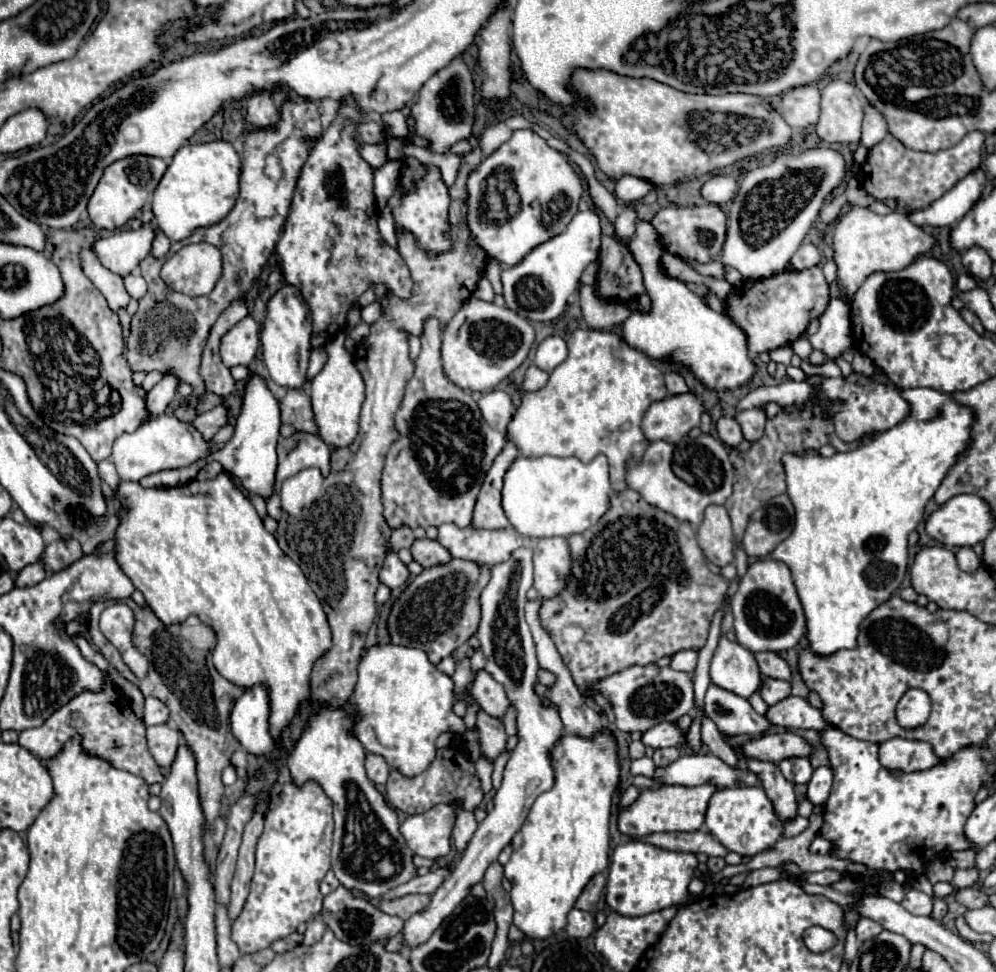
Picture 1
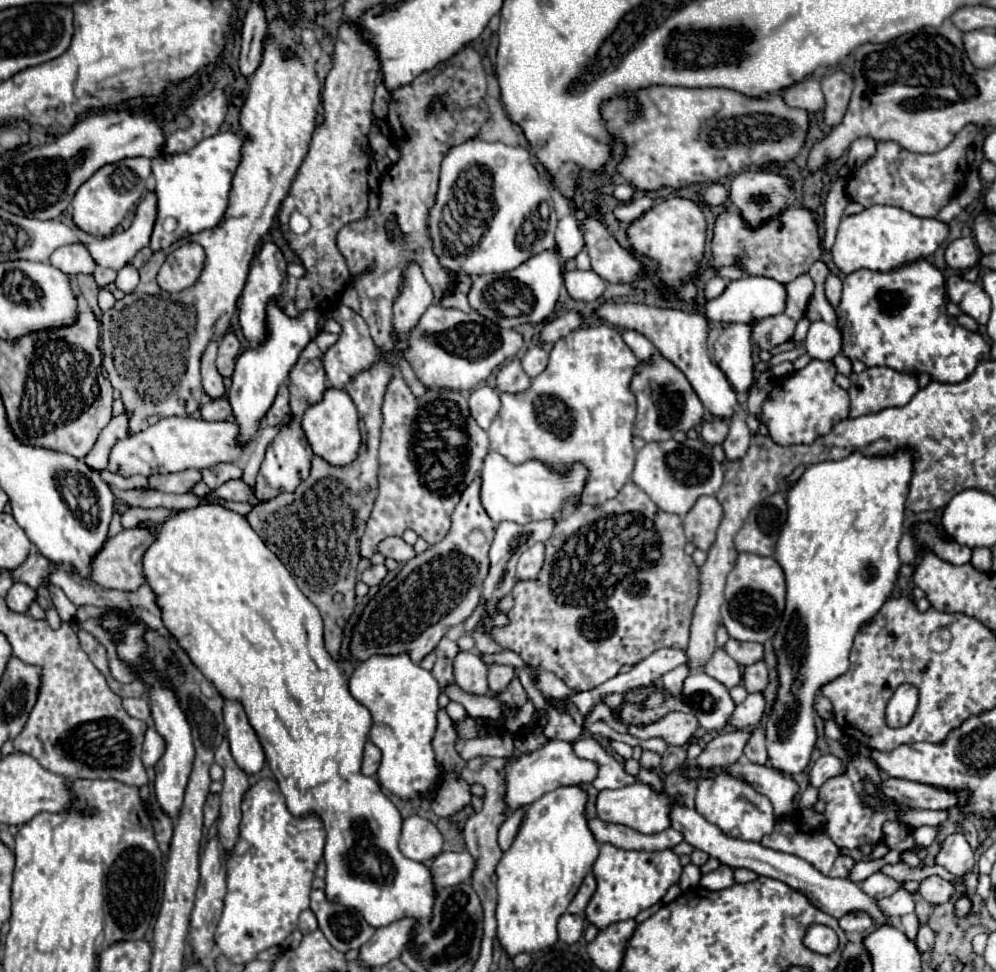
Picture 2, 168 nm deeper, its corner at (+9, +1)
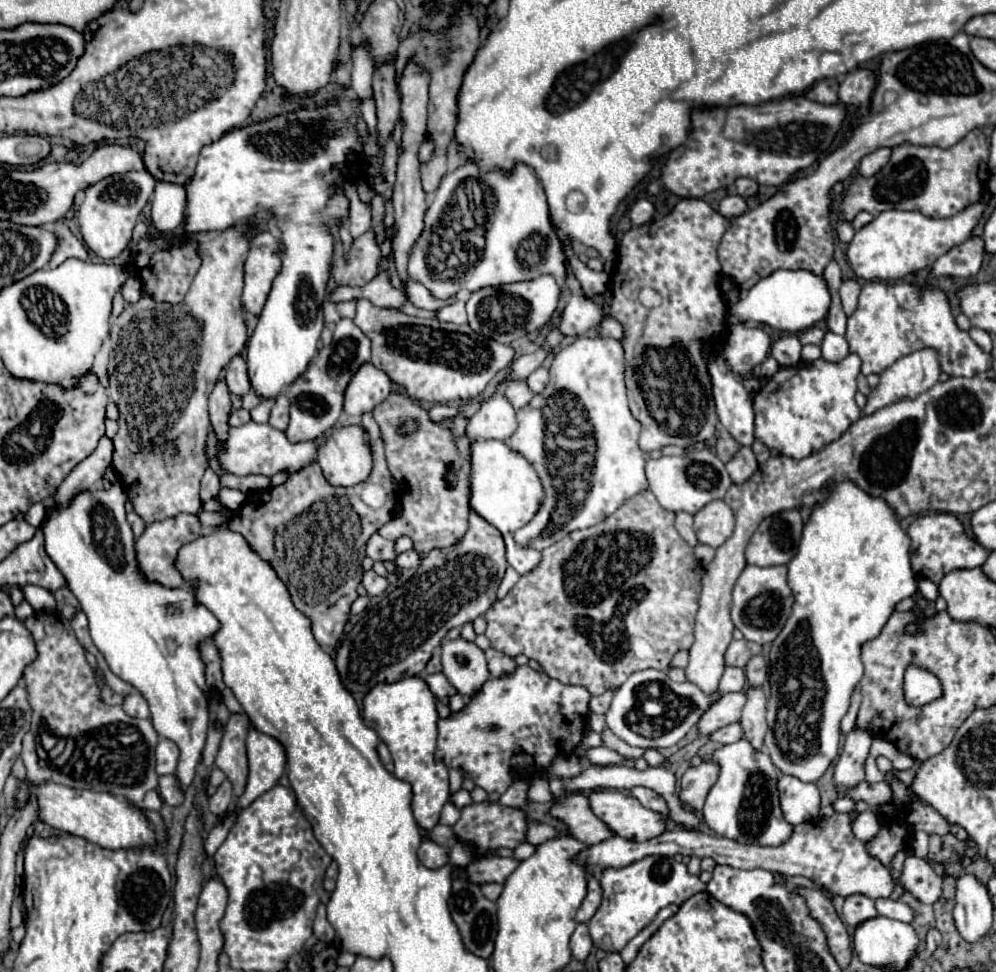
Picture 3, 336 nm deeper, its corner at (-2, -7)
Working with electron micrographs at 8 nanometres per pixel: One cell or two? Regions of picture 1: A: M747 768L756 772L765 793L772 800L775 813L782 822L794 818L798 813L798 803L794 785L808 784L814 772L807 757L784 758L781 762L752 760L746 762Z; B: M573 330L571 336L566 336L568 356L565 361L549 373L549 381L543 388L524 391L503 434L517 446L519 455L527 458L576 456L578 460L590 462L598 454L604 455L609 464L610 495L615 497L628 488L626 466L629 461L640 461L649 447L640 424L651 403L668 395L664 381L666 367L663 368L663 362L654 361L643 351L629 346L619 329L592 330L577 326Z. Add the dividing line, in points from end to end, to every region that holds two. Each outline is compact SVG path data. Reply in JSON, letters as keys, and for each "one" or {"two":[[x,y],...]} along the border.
{"A":{"two":[[778,763],[777,766],[782,774],[793,785]]},"B":"one"}

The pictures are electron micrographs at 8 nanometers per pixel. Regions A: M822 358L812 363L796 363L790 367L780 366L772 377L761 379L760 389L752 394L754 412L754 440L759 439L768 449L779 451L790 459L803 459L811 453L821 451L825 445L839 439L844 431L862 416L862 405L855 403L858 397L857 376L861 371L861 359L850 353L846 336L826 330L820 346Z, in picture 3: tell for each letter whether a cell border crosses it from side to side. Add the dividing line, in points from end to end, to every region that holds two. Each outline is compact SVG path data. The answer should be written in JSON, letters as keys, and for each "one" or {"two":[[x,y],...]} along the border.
{"A":{"two":[[849,354],[836,362],[821,358]]}}

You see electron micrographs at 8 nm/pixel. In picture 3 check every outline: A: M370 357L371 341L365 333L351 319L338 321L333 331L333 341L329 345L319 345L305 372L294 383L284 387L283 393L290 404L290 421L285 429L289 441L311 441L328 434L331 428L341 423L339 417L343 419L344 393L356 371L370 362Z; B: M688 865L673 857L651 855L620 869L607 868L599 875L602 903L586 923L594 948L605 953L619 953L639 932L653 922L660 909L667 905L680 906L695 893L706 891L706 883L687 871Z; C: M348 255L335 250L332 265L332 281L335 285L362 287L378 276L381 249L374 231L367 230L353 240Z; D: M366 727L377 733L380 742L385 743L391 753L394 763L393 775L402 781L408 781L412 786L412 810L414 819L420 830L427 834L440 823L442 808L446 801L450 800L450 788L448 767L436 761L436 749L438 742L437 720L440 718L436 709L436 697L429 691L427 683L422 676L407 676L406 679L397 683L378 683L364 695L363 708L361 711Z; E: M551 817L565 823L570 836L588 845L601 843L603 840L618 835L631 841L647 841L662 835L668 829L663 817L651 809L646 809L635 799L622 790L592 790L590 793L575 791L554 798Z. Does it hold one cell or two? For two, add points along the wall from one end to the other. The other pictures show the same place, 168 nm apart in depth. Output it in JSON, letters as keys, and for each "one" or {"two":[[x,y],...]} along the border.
{"A":"one","B":"one","C":"one","D":"one","E":{"two":[[587,793],[590,810],[614,834]]}}

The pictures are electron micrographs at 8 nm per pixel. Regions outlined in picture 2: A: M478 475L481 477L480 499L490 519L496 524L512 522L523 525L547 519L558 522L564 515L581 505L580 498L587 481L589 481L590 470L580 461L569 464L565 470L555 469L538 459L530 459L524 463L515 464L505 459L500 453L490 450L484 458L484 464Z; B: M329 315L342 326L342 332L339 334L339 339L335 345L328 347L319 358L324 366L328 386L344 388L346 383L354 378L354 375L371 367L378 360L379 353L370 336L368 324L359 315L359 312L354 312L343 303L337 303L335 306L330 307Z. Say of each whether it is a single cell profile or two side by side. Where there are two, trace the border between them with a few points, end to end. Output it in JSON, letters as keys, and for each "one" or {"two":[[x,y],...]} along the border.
{"A":"one","B":"one"}

